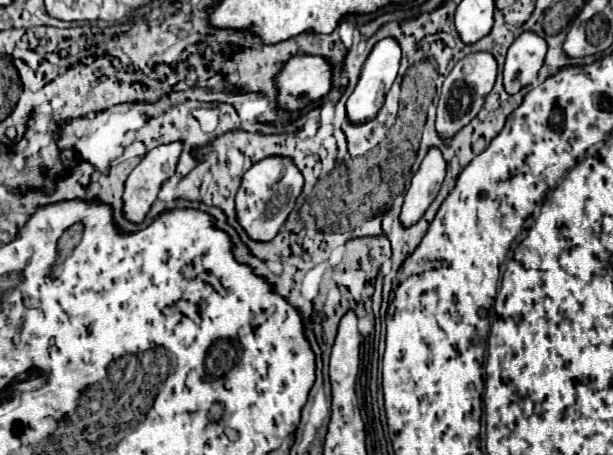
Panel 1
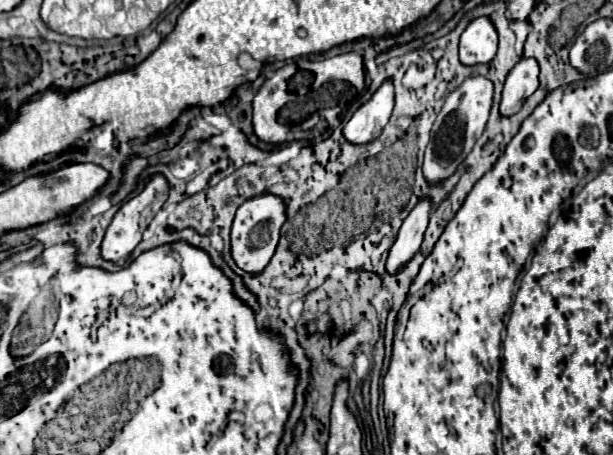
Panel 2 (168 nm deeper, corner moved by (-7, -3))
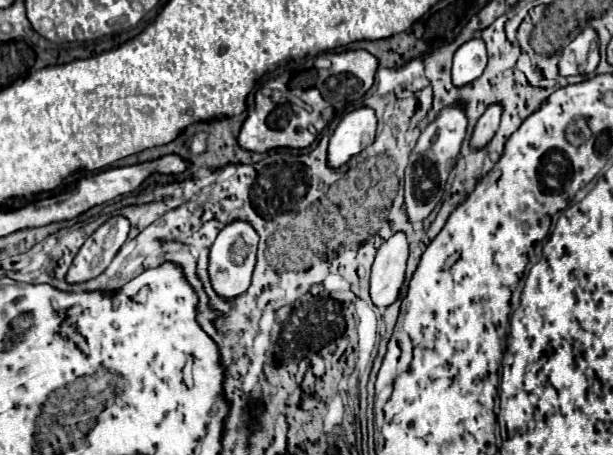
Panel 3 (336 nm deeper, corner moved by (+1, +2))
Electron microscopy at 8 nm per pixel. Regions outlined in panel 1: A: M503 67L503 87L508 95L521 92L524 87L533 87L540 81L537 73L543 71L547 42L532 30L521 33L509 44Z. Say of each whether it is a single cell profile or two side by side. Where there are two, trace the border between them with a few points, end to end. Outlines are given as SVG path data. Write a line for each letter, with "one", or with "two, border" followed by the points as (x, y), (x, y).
A: one

